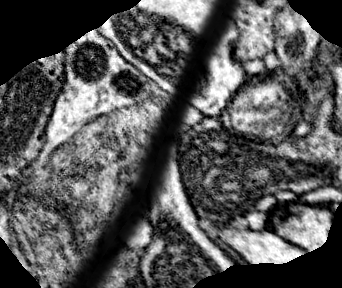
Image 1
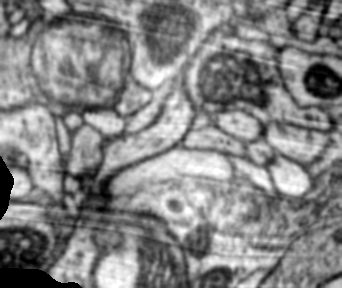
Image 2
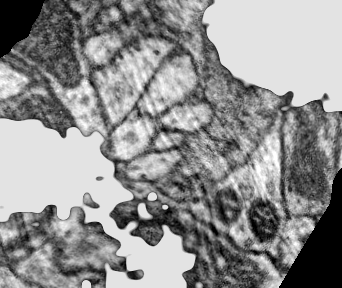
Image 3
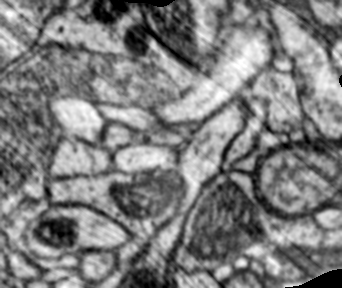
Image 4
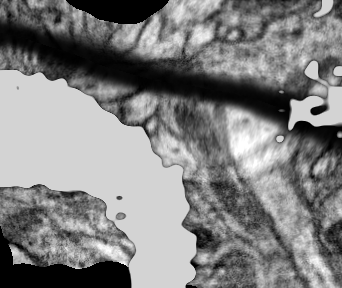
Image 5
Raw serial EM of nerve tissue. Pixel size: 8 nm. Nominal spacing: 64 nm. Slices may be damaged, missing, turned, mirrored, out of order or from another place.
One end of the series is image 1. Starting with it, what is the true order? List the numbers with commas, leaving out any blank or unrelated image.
1, 3, 4, 2, 5

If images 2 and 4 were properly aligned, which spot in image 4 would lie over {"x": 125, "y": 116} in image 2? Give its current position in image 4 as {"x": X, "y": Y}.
{"x": 251, "y": 147}

